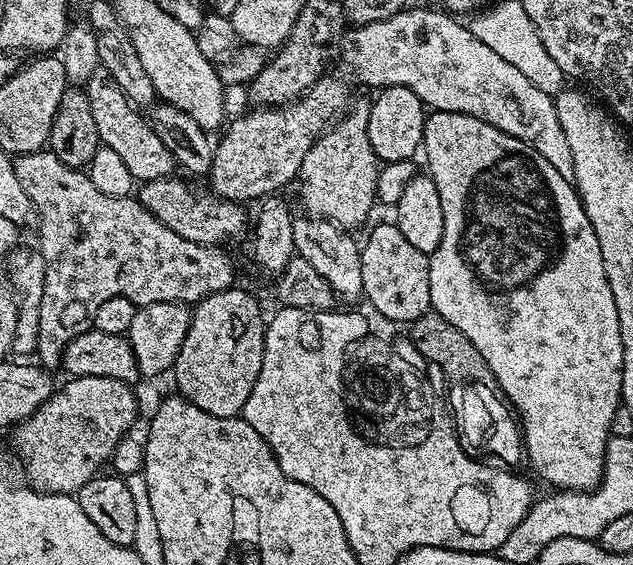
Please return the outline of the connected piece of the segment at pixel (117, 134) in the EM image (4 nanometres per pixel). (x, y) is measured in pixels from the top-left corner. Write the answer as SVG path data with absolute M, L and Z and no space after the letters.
M103 68L96 70L94 76L90 76L86 89L90 100L90 113L94 116L94 124L98 128L101 143L119 155L129 169L132 179L143 184L159 178L173 177L178 166L173 147L168 147L160 139L161 131L140 115L143 113L119 90L110 72Z

